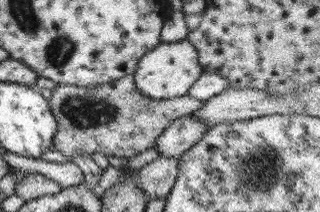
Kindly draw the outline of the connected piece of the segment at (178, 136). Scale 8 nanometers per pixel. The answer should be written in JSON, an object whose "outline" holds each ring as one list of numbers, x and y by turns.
{"outline":[[192,114,182,116,172,122,156,140,154,147,160,156,178,158,189,150,209,128]]}

